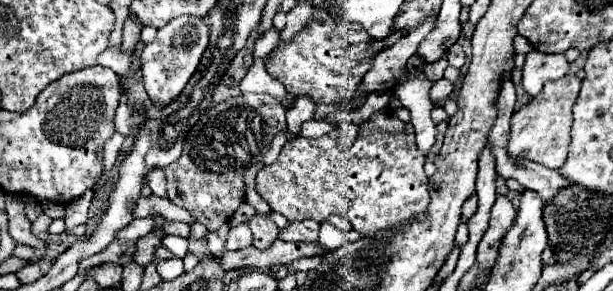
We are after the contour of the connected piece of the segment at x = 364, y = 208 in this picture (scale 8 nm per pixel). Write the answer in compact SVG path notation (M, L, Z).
M382 109L374 113L370 121L360 125L358 139L352 147L338 149L337 137L336 129L318 138L298 137L294 141L288 141L278 159L258 171L256 191L272 211L284 215L288 221L314 219L318 223L326 221L334 213L340 213L346 215L352 221L354 229L360 233L376 233L426 211L430 201L428 177L424 173L426 157L414 143L414 129L410 123L402 123L400 119L388 115L386 109Z

